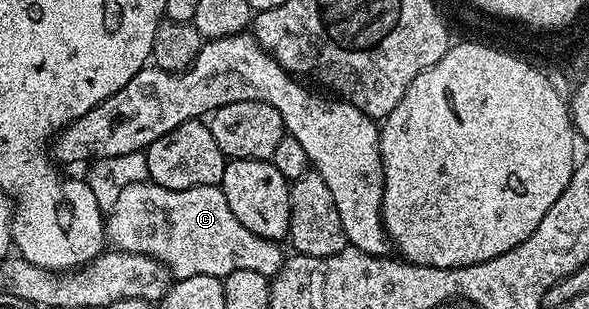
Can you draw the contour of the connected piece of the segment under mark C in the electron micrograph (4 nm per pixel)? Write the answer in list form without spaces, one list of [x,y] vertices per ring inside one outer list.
[[[145,181],[128,184],[116,200],[116,204],[105,215],[106,242],[115,250],[128,254],[143,254],[153,258],[169,270],[175,279],[188,276],[216,276],[225,280],[237,270],[255,270],[267,276],[273,276],[282,268],[284,253],[278,242],[256,236],[232,216],[228,200],[221,186],[201,186],[200,188],[160,188],[155,182]]]

